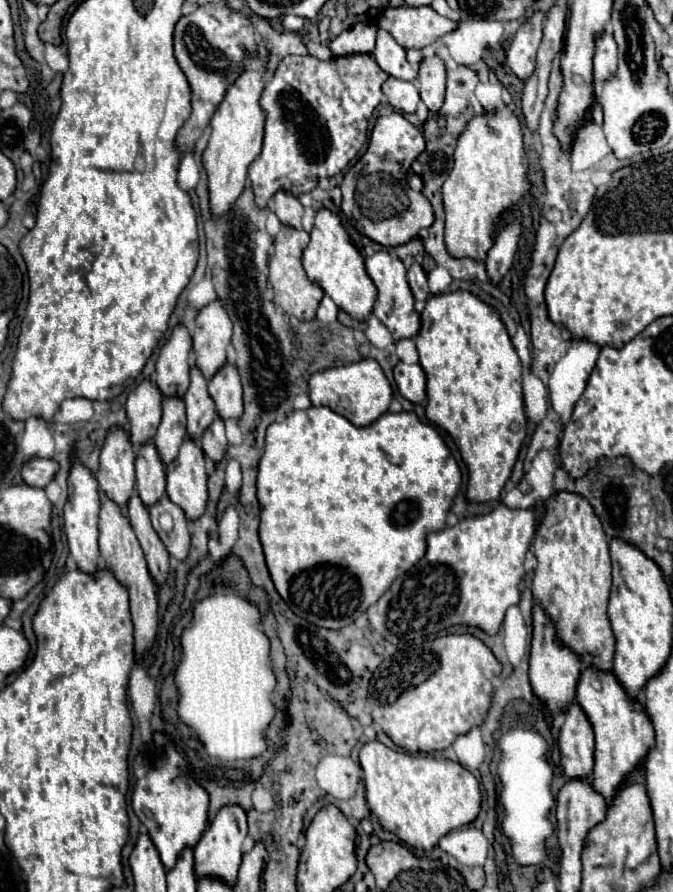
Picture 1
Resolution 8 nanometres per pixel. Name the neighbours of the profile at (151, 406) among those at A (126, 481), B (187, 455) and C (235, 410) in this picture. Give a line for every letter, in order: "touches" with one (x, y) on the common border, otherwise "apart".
A: touches (130, 439)
B: apart
C: apart

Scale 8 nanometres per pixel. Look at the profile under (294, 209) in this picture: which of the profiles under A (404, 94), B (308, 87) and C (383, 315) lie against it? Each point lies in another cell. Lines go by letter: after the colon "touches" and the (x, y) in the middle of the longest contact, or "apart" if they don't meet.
A: apart
B: touches (284, 190)
C: apart

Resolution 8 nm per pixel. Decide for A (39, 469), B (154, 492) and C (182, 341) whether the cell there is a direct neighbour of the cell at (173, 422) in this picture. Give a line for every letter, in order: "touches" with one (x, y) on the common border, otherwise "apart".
A: apart
B: touches (158, 454)
C: touches (173, 396)

